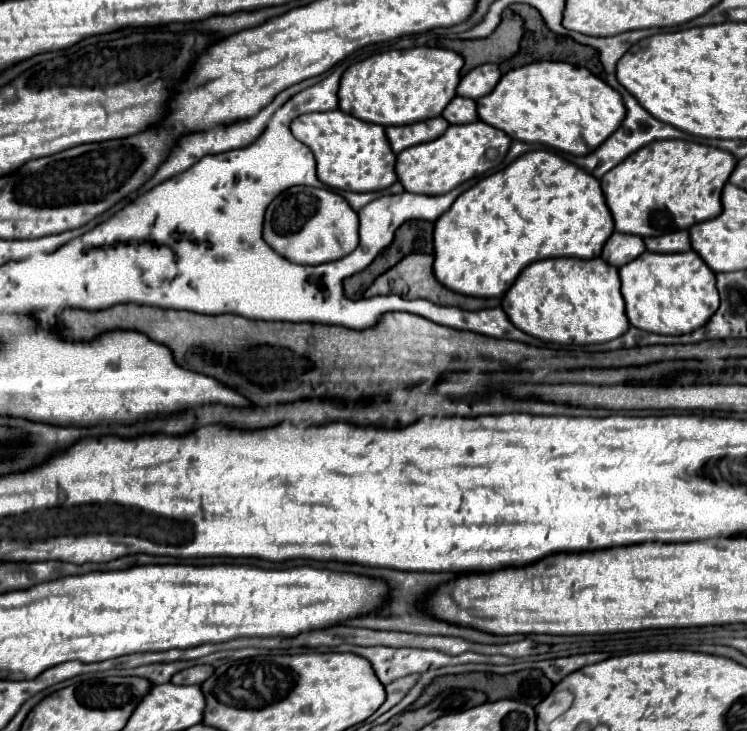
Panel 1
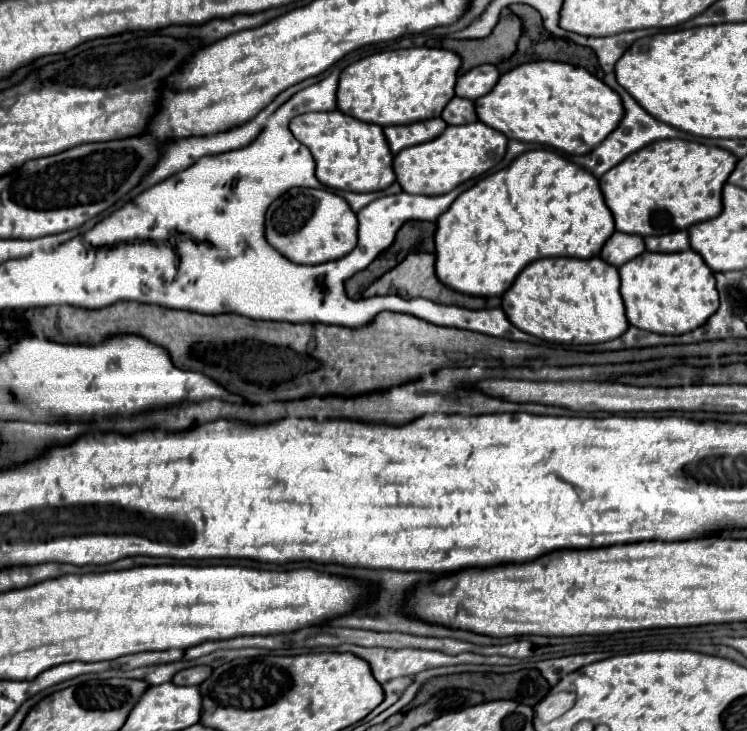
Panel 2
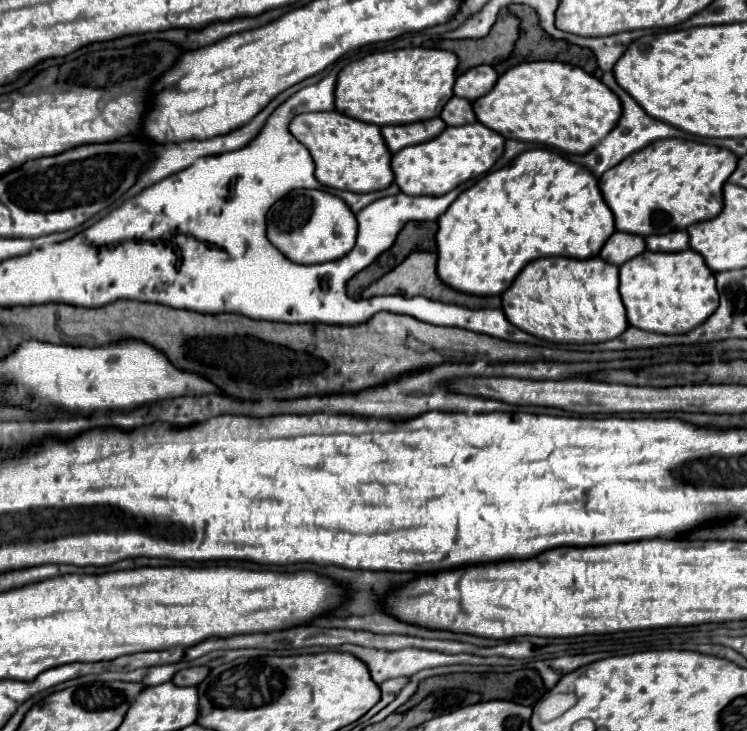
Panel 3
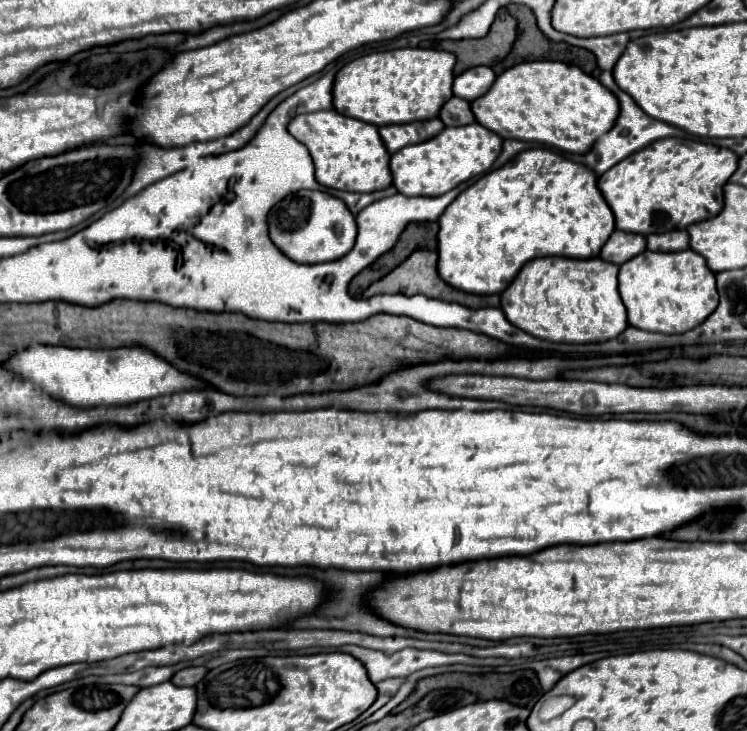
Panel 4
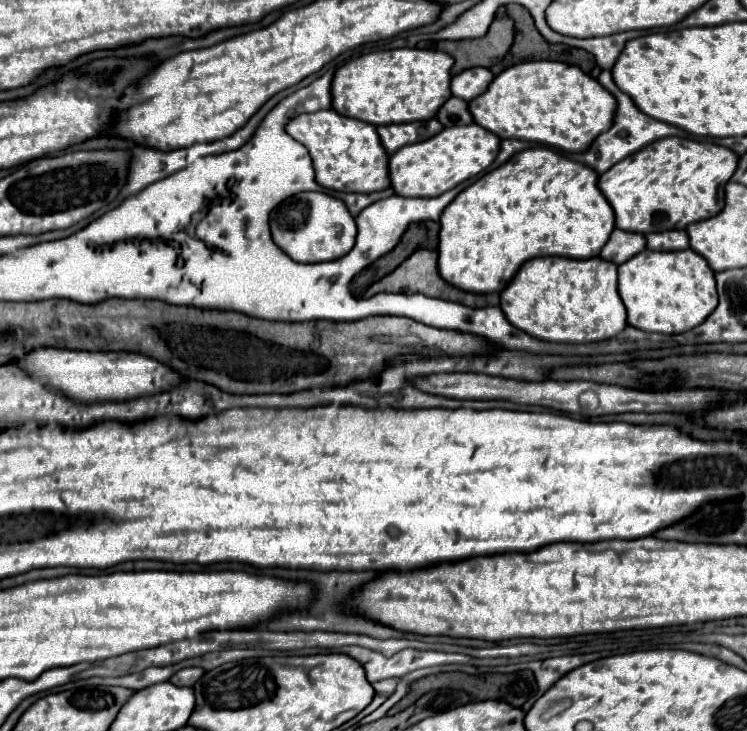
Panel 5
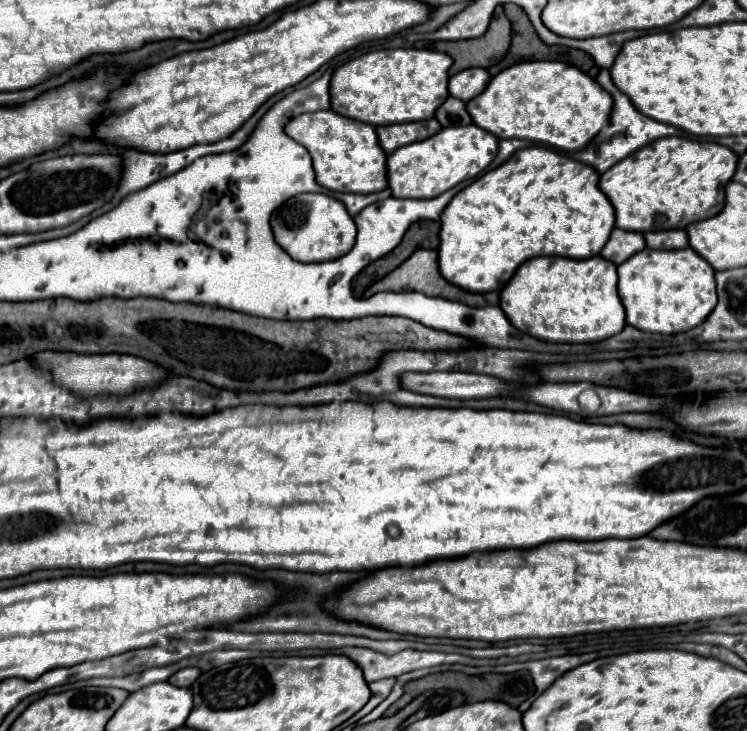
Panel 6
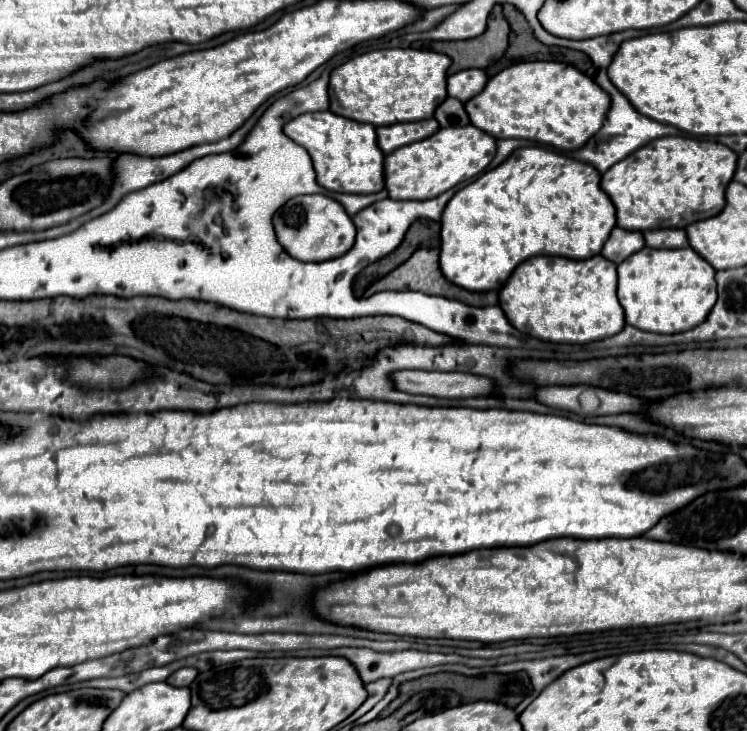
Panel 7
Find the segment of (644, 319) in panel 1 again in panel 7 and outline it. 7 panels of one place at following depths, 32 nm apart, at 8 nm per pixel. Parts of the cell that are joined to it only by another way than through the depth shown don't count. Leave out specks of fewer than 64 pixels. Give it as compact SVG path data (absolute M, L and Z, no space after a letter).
M646 246L618 266L618 300L626 324L634 328L656 334L684 332L704 322L716 304L714 268L690 246L672 250Z

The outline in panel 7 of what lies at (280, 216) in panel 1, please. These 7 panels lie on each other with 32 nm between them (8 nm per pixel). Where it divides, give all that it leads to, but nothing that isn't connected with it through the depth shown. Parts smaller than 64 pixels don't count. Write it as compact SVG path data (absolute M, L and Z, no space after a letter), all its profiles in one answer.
M306 194L288 200L274 214L274 228L284 250L300 262L324 262L328 258L338 258L352 248L356 236L354 222L342 204L324 194Z

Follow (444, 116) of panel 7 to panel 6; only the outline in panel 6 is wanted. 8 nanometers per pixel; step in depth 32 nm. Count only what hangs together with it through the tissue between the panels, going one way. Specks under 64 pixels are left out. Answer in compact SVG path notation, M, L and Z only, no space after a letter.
M448 98L438 110L436 110L436 120L446 128L446 126L466 126L472 124L470 114L466 112L466 104L456 98Z

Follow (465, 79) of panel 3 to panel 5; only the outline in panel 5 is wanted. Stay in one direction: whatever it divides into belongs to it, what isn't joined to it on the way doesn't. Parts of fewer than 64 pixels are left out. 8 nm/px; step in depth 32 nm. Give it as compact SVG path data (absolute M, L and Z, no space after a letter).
M470 68L470 70L464 70L464 72L456 74L452 78L452 82L450 82L452 96L470 102L472 98L484 94L484 90L490 86L492 78L494 76L492 76L492 72L488 68Z

